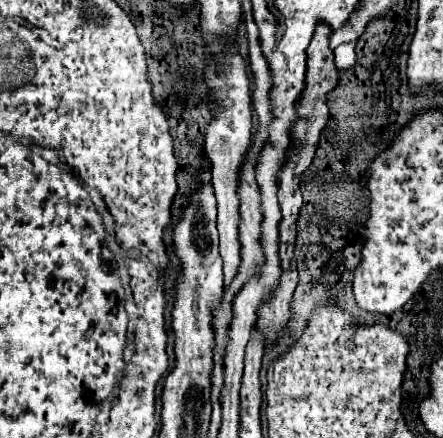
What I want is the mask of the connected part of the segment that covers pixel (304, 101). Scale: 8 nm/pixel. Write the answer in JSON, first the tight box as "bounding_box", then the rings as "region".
{"bounding_box":[290,25,338,157],"region":[[[322,25],[316,27],[316,35],[312,37],[310,45],[308,45],[308,65],[306,65],[306,89],[302,91],[300,95],[300,101],[296,103],[296,111],[298,111],[298,123],[292,127],[290,131],[290,137],[296,139],[292,141],[292,149],[294,153],[304,153],[306,157],[312,157],[316,147],[314,145],[314,139],[320,139],[320,133],[324,131],[326,127],[326,121],[328,121],[328,107],[326,107],[326,95],[336,87],[338,83],[338,71],[336,71],[336,65],[334,65],[334,53],[332,49],[328,47],[328,31],[332,31],[328,25]]]}

